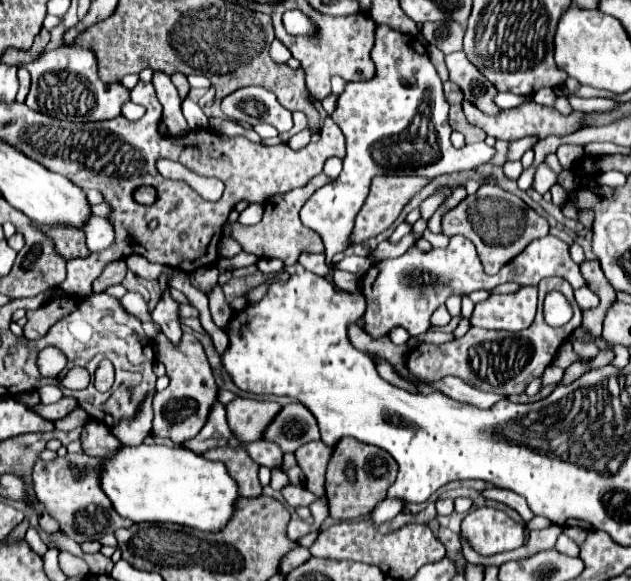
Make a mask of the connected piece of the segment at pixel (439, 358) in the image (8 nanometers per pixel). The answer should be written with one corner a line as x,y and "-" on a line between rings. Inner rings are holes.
544,279
538,285
538,308
536,319
532,327
518,331
518,333
506,333
506,331
484,331
478,327
472,327
462,339
454,339
442,345
420,345
414,351
408,353
406,367
410,375
414,375
420,383
430,385
436,383
448,375
460,377
464,383
478,387
482,391
492,391
498,395
514,395
514,393
524,393
528,383
544,373
544,369
552,363
558,347
566,341
566,337
572,335
576,327
580,327
582,321
582,311
574,298
574,291
565,279
-
548,291
559,291
565,294
574,309
574,317
562,325
562,327
550,327
544,321
543,302

